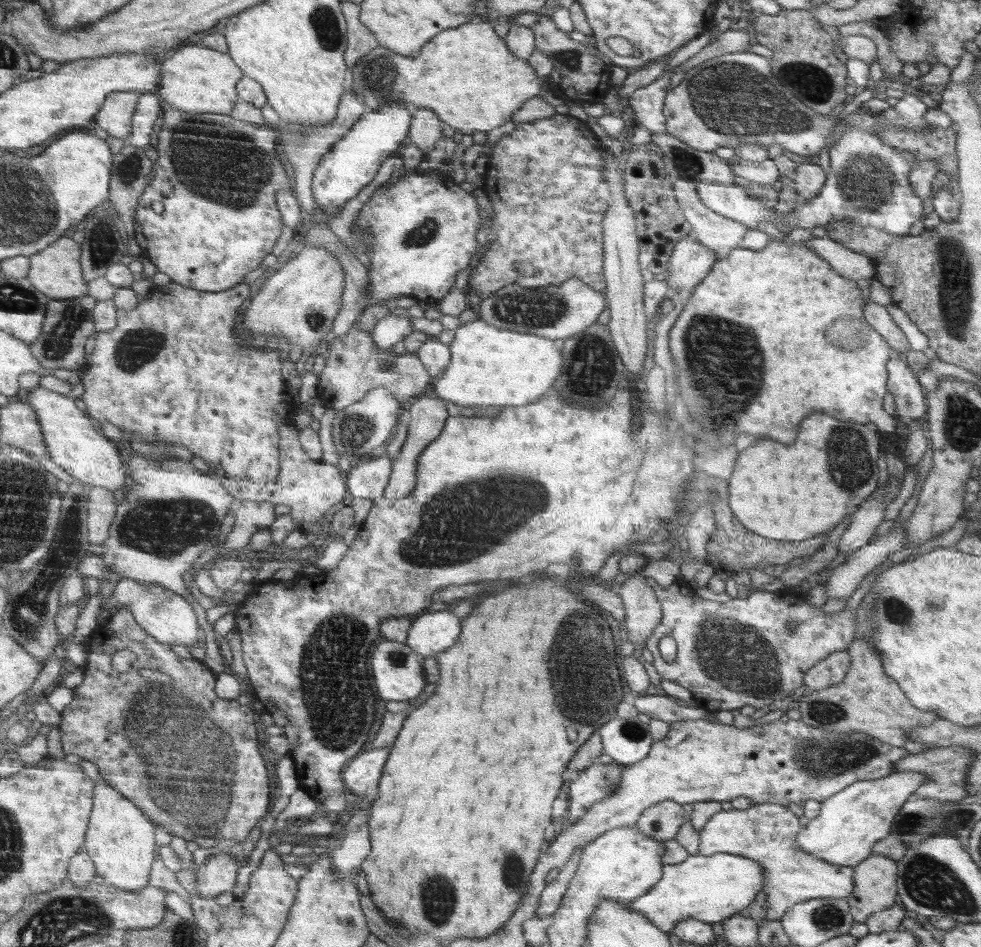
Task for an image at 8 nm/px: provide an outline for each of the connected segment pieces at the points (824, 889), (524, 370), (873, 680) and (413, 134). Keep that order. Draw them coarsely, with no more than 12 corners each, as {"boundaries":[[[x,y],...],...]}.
{"boundaries":[[[762,803],[716,814],[698,854],[744,855],[764,867],[777,921],[812,898],[848,899],[853,866],[796,849],[803,826]],[[477,319],[455,330],[436,396],[536,402],[560,376],[556,341]],[[854,637],[843,682],[799,699],[805,723],[904,747],[936,711],[884,674]],[[414,109],[407,142],[425,154],[442,136],[442,120]]]}

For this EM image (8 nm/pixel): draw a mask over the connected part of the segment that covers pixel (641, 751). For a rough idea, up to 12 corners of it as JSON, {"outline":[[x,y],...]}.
{"outline":[[640,717],[599,728],[603,754],[619,766],[643,761],[652,734]]}

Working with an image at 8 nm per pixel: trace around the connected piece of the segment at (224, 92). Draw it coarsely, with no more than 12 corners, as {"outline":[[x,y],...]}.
{"outline":[[198,44],[164,63],[158,93],[182,112],[232,114],[243,70]]}

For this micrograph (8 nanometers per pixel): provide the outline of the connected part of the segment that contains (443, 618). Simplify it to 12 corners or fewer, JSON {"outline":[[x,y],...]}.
{"outline":[[450,610],[413,617],[406,644],[434,657],[456,644],[462,620]]}

